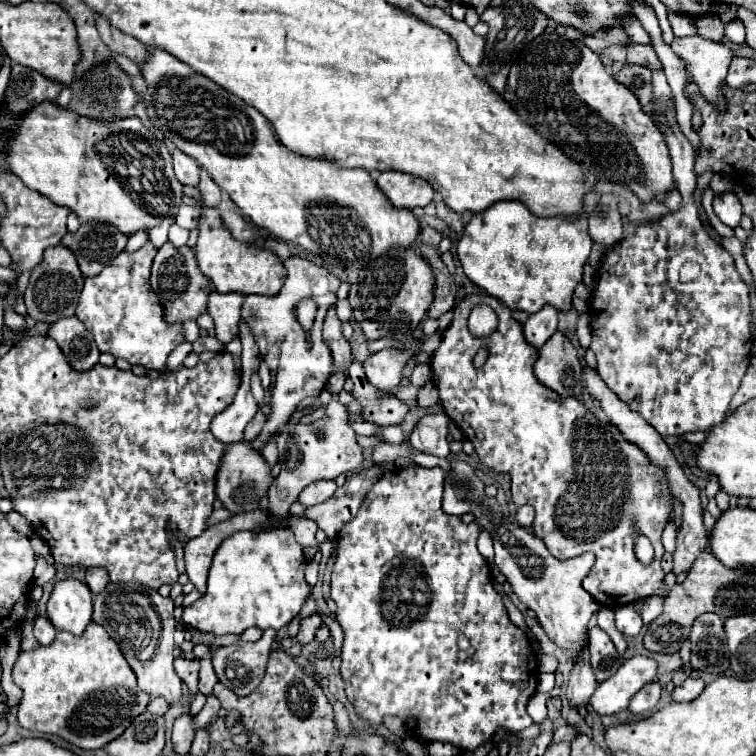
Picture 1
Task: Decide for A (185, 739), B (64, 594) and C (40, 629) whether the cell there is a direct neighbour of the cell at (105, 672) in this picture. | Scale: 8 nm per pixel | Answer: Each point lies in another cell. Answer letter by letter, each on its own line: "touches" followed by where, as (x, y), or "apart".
A: apart
B: touches (72, 633)
C: touches (51, 643)

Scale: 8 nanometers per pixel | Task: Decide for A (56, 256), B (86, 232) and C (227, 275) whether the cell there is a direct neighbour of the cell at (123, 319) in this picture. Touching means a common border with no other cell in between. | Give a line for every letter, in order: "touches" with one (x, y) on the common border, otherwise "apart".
A: touches (79, 296)
B: touches (104, 266)
C: apart

